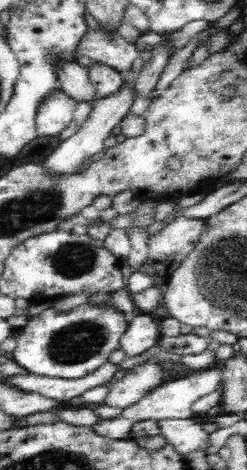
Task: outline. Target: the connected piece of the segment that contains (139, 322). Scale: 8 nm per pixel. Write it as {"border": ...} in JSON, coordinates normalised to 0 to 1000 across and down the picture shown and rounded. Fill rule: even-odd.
{"border":[[[563,666],[530,681],[486,723],[486,740],[506,757],[555,757],[636,732],[636,719],[660,715],[648,704],[648,679],[623,668]]]}

